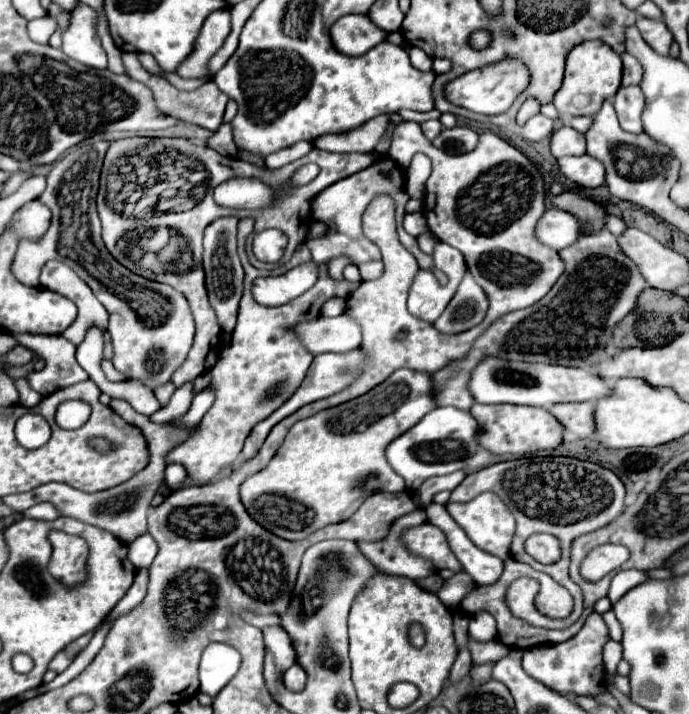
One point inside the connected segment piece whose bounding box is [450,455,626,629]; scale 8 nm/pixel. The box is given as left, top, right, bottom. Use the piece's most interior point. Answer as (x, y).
(566, 497)

